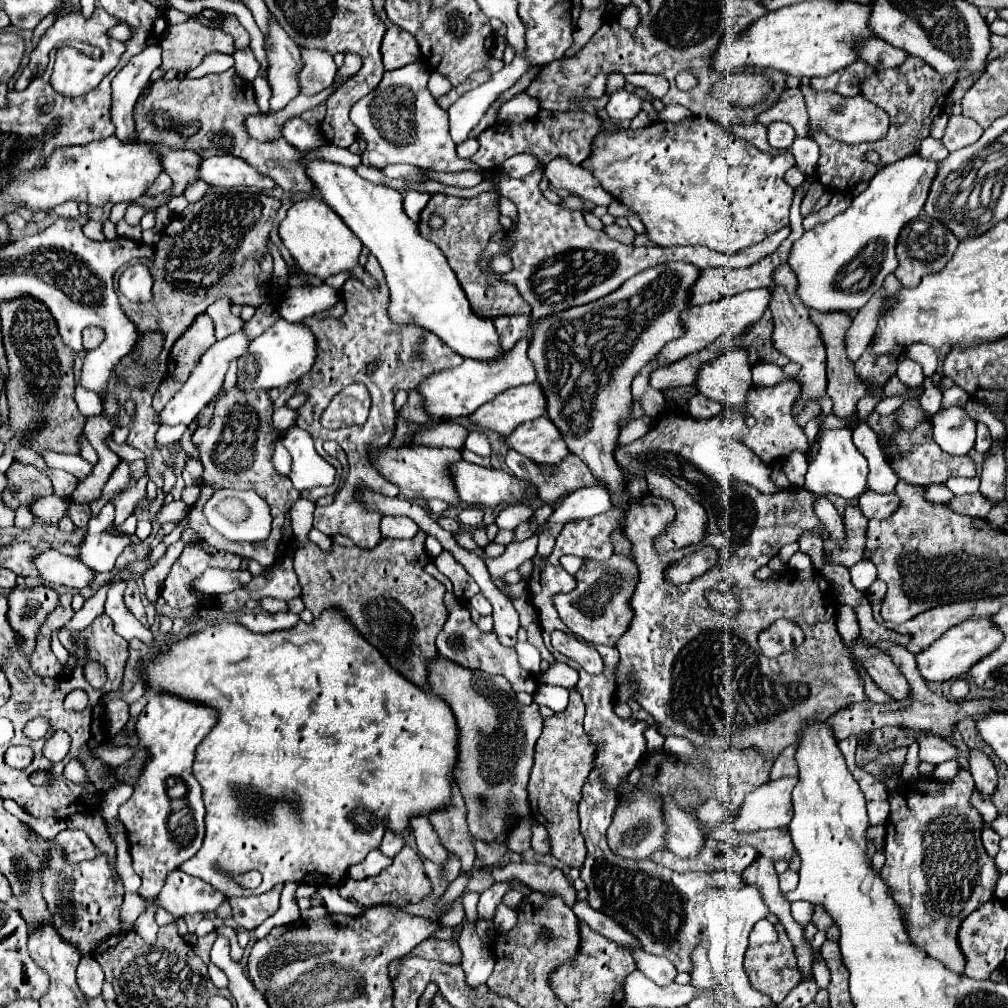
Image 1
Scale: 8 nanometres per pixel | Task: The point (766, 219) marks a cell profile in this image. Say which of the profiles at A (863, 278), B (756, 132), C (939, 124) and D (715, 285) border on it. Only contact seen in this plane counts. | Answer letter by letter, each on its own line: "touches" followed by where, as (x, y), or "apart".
A: apart
B: touches (751, 143)
C: apart
D: touches (791, 206)

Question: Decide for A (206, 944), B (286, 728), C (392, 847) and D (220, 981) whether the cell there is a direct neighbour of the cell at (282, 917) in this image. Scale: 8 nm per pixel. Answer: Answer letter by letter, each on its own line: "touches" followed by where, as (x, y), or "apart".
A: apart
B: touches (292, 881)
C: apart
D: apart

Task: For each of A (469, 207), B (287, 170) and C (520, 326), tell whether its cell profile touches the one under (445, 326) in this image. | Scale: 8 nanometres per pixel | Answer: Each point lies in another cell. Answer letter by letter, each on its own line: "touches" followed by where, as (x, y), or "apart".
A: touches (453, 271)
B: touches (308, 179)
C: touches (497, 334)

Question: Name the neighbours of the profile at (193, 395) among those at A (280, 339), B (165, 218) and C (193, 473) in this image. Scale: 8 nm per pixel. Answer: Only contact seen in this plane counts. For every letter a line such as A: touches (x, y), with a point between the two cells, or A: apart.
A: touches (246, 351)
B: apart
C: apart

